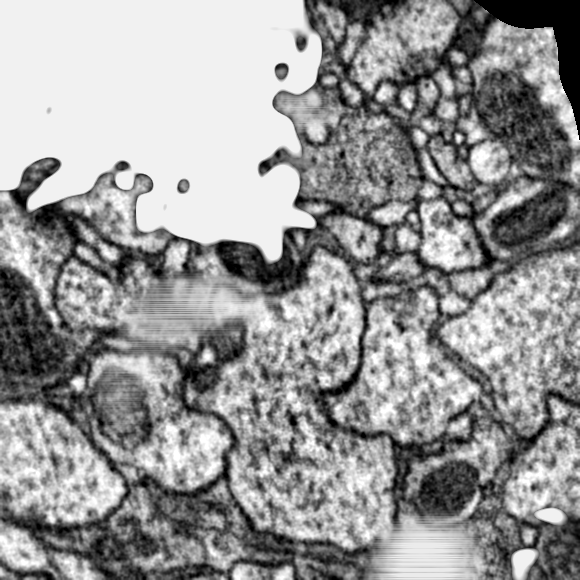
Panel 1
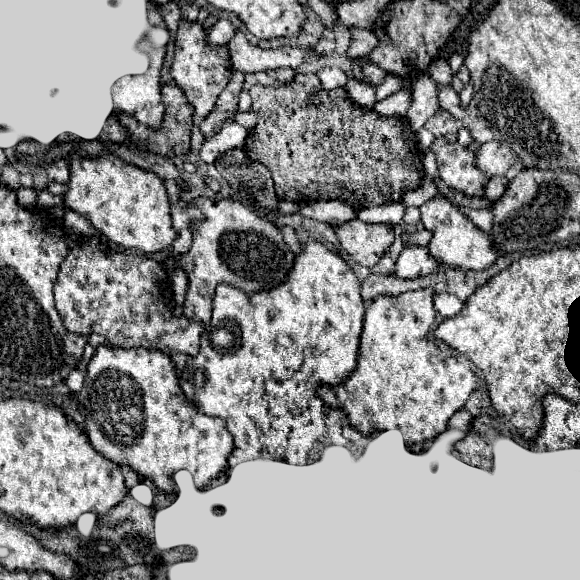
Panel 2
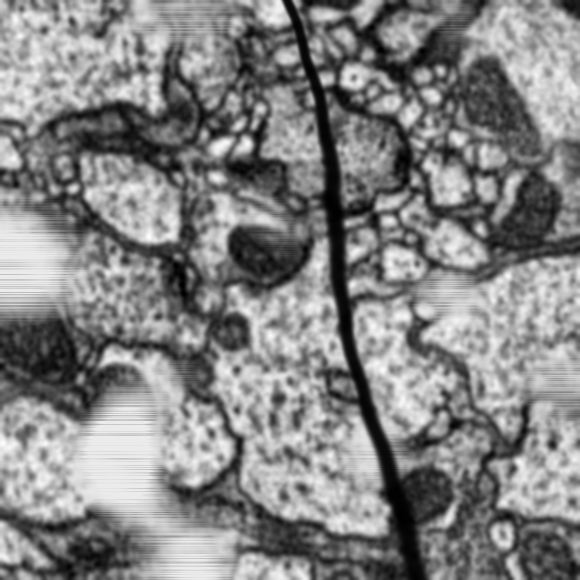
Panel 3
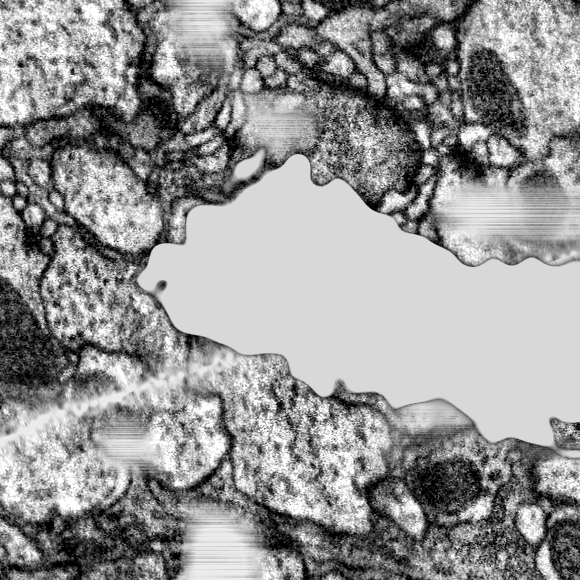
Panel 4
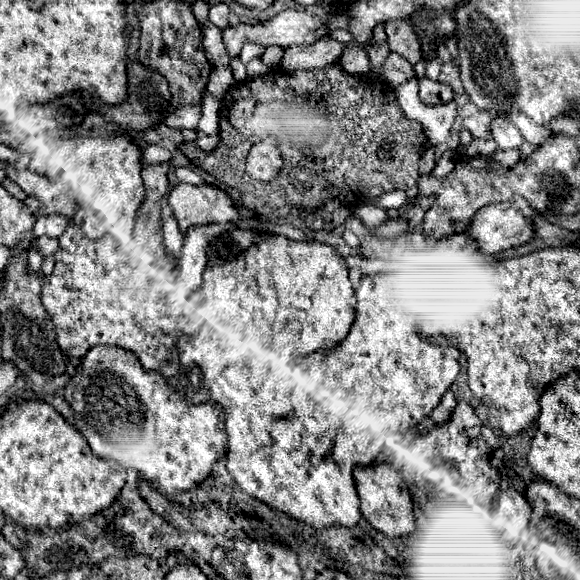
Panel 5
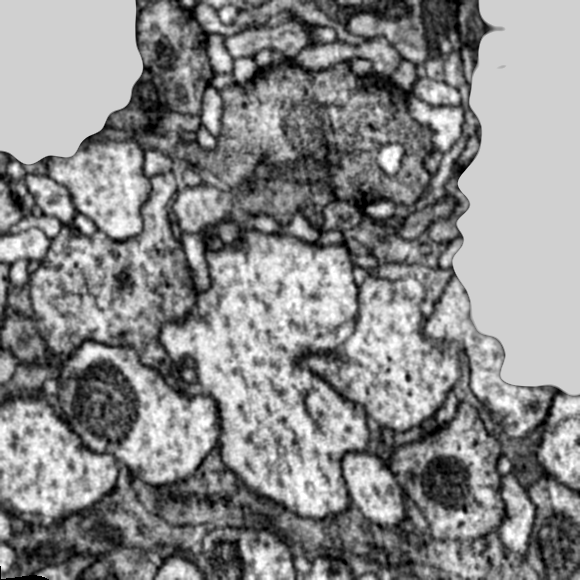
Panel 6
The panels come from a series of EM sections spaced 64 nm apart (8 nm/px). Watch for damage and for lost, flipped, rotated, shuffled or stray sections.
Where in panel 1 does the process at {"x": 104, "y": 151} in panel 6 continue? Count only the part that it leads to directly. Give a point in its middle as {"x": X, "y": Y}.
{"x": 128, "y": 207}

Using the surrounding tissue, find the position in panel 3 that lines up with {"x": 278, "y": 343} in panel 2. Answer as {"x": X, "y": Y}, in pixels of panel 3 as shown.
{"x": 291, "y": 340}

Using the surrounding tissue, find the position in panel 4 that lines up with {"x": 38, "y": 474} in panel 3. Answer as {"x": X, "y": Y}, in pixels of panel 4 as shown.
{"x": 40, "y": 472}

